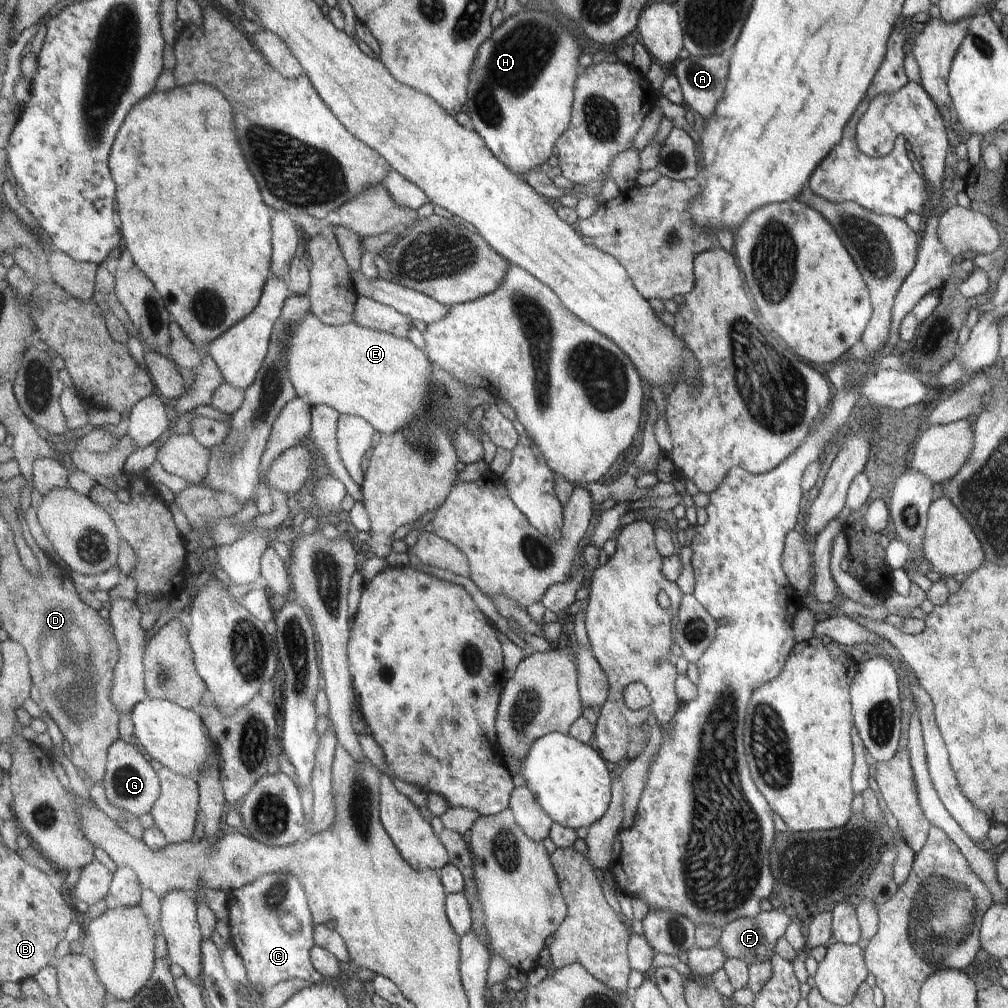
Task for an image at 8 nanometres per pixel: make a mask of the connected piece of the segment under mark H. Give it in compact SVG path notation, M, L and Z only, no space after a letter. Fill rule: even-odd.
M543 10L509 16L478 50L468 86L468 112L491 152L523 176L553 156L553 148L572 122L581 58L573 34Z

